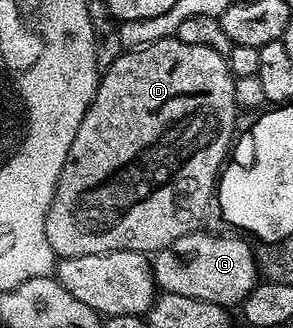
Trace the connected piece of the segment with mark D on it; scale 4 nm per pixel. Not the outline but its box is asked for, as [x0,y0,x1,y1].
[45,37,237,259]

